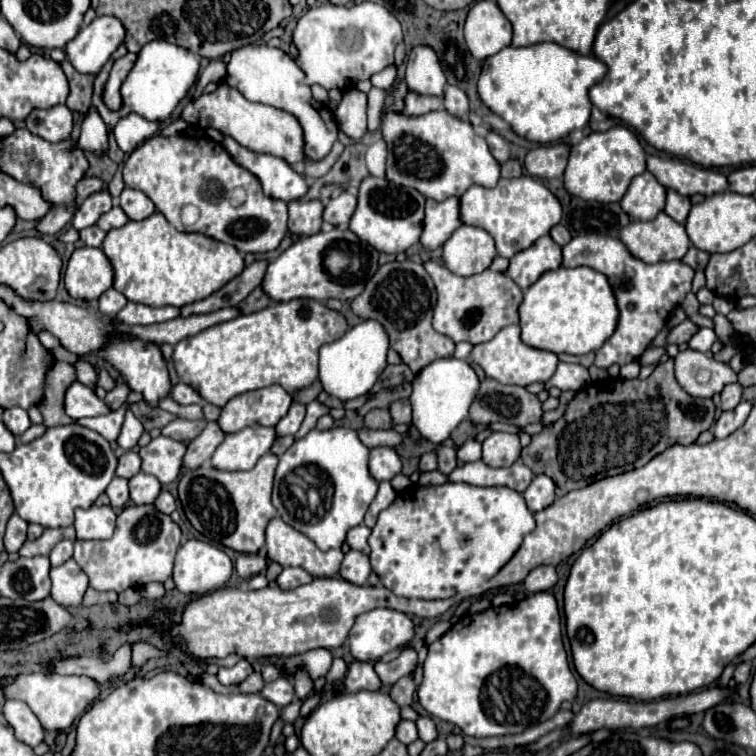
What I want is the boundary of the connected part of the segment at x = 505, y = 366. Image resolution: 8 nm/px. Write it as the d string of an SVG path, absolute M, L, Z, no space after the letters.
M519 326L501 328L493 336L493 340L475 344L469 354L469 360L475 362L477 366L481 366L485 376L489 376L501 384L517 384L517 386L527 386L533 382L547 382L555 374L555 368L559 362L553 352L537 350L537 348L523 344L519 338Z

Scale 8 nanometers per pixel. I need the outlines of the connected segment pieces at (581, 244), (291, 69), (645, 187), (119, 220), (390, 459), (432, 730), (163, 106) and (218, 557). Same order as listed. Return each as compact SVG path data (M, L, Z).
M585 234L565 244L561 252L563 252L563 266L567 268L589 266L605 274L613 288L613 296L617 300L617 308L619 308L617 328L611 334L611 338L607 338L605 344L597 350L595 366L599 368L609 368L611 364L623 366L637 360L645 352L645 348L651 344L651 340L659 334L659 330L665 326L669 314L677 306L681 306L685 294L691 292L693 268L689 268L687 264L679 260L645 264L633 258L619 238Z
M269 46L239 48L231 54L229 70L227 70L227 76L223 82L237 88L251 102L269 104L269 106L275 106L279 110L293 114L303 128L303 136L305 136L305 158L303 160L305 162L319 162L329 154L329 150L339 134L333 112L327 118L323 116L321 106L317 102L313 102L311 88L305 84L303 70L295 64L295 60L289 54L285 54L279 48L269 48Z
M651 172L635 176L621 198L621 208L631 220L653 220L665 206L665 188Z
M115 206L115 208L111 208L107 214L103 214L103 216L99 218L99 228L105 230L105 232L109 232L111 228L119 228L119 226L123 226L123 224L127 224L127 222L129 222L129 218L127 218L127 214L123 212L123 208Z
M373 448L371 450L371 458L369 458L369 474L377 480L391 480L393 476L397 476L401 472L401 460L397 456L397 452L393 448Z
M419 716L415 724L417 724L417 730L419 730L419 738L421 738L423 742L433 742L433 740L437 738L437 728L435 728L433 718L429 718L429 716Z
M153 40L153 42L145 44L145 48L141 48L141 52L137 52L137 62L121 84L121 98L123 98L121 108L119 110L109 110L103 102L103 88L105 88L105 82L109 78L109 70L113 66L113 62L127 53L126 47L122 44L117 52L109 58L105 68L101 68L101 72L97 74L95 92L93 92L93 106L99 110L101 118L105 120L105 124L109 128L113 128L119 118L123 118L131 112L135 112L135 114L139 114L139 116L143 116L145 120L151 120L151 122L167 120L171 116L171 112L177 108L177 104L187 96L187 92L195 84L197 74L199 74L199 56L189 52L187 48L181 48L177 44L169 44L165 40Z
M193 538L187 540L175 556L173 580L179 592L203 596L223 588L231 572L233 562L223 550Z

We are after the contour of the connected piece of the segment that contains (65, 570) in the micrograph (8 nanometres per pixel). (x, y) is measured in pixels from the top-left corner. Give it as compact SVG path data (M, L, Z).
M67 560L65 564L51 568L51 582L51 598L61 606L79 606L89 586L87 574L75 560Z

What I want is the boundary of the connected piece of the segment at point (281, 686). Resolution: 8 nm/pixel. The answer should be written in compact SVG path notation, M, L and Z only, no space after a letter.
M281 676L275 682L265 684L265 688L261 690L261 696L267 698L269 702L273 702L277 708L283 708L283 706L287 706L287 704L291 704L295 700L293 682L289 678Z

